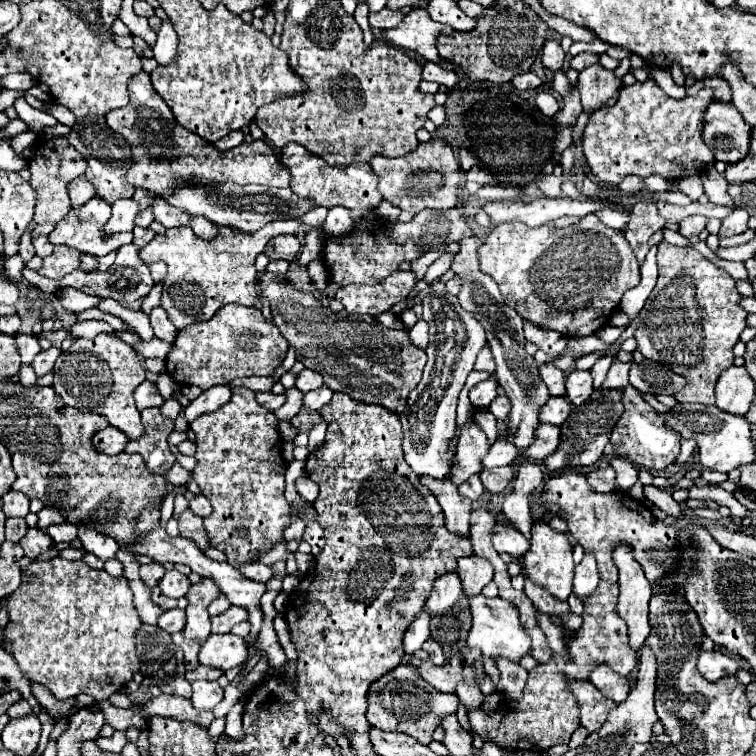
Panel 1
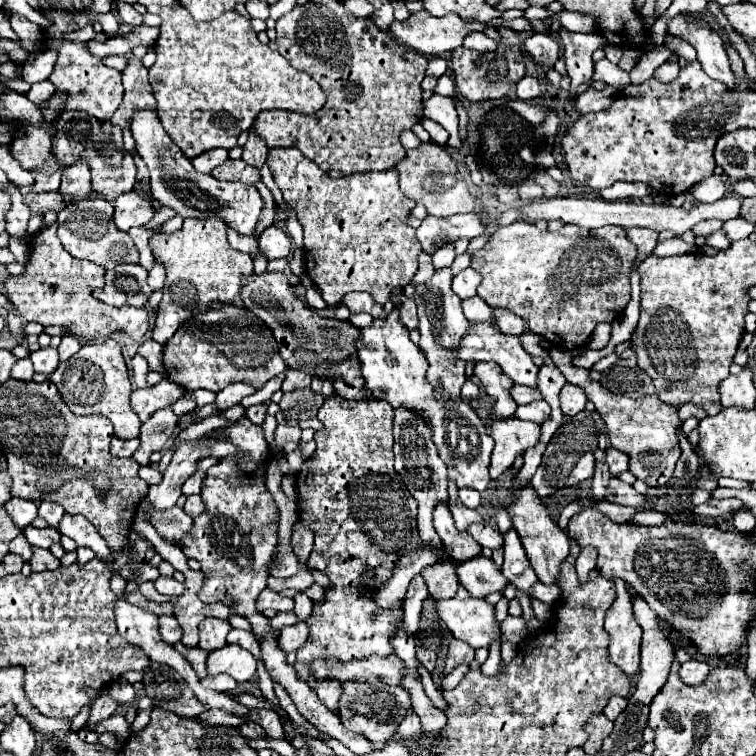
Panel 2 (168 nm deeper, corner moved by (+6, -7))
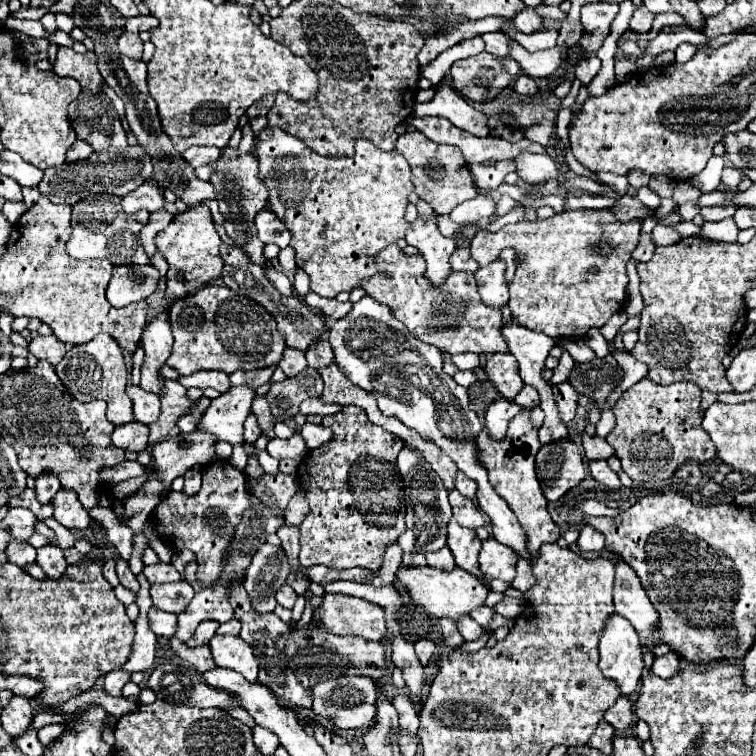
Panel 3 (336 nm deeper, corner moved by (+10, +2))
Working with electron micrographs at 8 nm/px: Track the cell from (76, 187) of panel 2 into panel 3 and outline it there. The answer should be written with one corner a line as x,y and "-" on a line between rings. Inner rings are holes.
78,139
70,149
68,149
68,163
76,163
76,161
82,161
82,159
86,159
88,155
92,153
92,147
86,143
86,141
82,141
82,139

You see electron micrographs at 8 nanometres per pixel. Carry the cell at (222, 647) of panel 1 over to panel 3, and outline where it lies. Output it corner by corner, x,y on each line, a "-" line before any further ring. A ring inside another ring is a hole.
214,635
210,641
210,649
218,667
226,667
244,675
246,681
254,683
258,677
258,663
254,651
240,637
230,635

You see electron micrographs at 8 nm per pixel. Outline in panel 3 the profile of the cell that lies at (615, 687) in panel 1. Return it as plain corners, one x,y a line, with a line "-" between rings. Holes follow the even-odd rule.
618,697
618,701
604,713
604,719
622,735
624,731
632,729
634,715
632,715
632,703
628,697

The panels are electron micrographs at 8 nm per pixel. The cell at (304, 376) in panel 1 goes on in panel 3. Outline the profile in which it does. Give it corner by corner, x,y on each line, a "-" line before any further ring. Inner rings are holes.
286,345
286,349
284,349
284,357
282,357
282,361
278,363
278,367
286,373
286,377
294,377
294,375
298,375
300,371
306,369
306,355
304,355
304,351

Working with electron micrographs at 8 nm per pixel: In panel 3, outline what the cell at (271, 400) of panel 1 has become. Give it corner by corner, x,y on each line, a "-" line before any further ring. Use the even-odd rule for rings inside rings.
250,413
250,417
244,421
244,441
254,443
260,437
260,429
256,423
256,417

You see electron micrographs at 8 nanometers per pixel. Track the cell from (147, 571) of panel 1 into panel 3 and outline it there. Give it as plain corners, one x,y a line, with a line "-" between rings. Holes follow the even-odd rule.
178,581
178,583
152,585
150,595
158,609
180,615
186,609
186,605
190,603
190,597
194,597
194,589
186,581

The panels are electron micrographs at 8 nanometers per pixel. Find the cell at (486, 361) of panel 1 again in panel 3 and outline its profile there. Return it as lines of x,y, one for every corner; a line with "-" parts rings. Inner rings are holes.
494,353
486,363
486,375
506,399
514,399
524,387
518,373
518,361
510,353

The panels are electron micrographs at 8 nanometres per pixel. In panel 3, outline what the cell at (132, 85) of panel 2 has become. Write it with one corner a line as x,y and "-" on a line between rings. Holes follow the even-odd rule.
120,33
118,37
118,49
128,55
130,59
140,59
142,57
142,39
136,33

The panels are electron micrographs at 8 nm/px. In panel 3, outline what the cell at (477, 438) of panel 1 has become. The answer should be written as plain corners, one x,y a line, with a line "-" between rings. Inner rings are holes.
362,297
352,305
344,319
332,321
330,345
338,369
342,369
352,383
376,395
378,407
384,415
400,419
404,425
416,429
424,439
436,443
464,475
478,483
476,499
480,509
490,517
492,537
498,543
512,547
520,559
530,561
532,555
526,547
526,533
506,501
500,499
490,485
486,469
478,463
476,435
484,425
468,407
468,389
460,387
442,371
442,353
434,345
426,345
406,333
406,327
394,319
388,305
382,305
372,297

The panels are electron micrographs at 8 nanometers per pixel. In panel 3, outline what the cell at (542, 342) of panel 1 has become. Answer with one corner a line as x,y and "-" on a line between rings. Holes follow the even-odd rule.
496,259
476,271
478,283
482,283
478,291
482,295
482,301
486,301
486,305
490,307
502,307
504,303
508,303
508,285
504,283
504,271
506,263
502,259

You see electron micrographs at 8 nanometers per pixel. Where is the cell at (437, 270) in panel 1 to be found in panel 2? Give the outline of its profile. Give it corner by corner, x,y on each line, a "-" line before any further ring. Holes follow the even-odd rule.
446,244
442,248
438,248
434,254
432,254
432,260
434,260
434,270
442,270
442,268
448,268
452,262
454,262
454,244

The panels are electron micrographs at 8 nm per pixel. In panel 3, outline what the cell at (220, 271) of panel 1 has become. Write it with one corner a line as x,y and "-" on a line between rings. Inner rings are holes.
204,203
176,215
170,225
156,235
156,249
166,257
170,265
166,275
168,299
180,299
184,295
190,295
222,275
224,261
220,257
220,235
216,233
210,209

